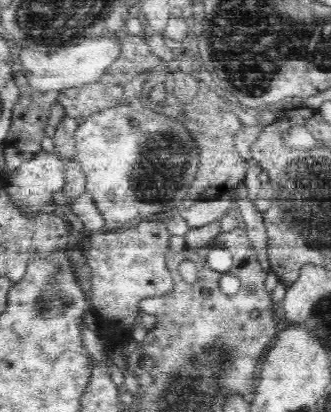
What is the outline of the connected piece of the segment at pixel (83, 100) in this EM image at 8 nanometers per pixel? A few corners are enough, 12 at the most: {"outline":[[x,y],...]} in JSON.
{"outline":[[114,33],[120,57],[102,77],[59,92],[72,119],[116,107],[124,86],[156,63],[143,37]]}

